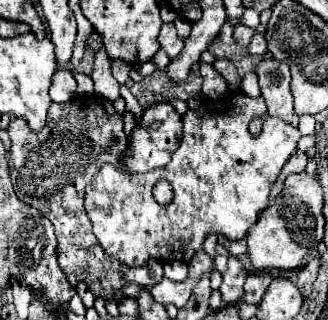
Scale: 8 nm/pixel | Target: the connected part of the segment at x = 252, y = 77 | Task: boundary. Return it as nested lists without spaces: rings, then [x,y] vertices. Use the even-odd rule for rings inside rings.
[[[249,72],[243,77],[240,90],[250,97],[258,97],[261,95],[258,78],[254,72]]]

